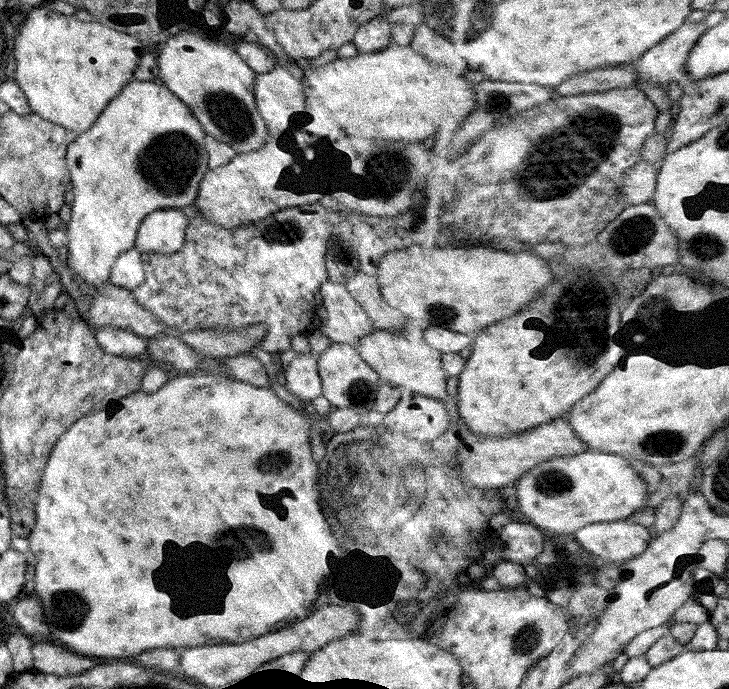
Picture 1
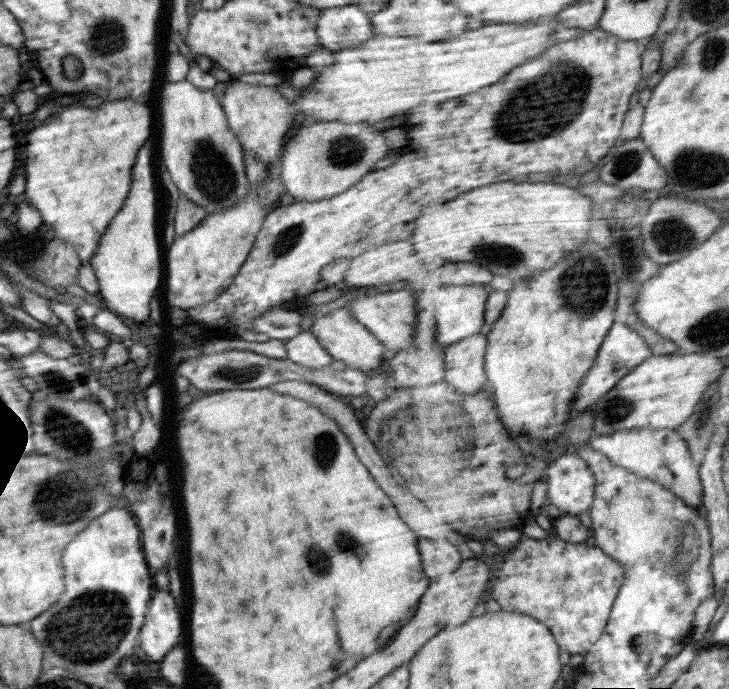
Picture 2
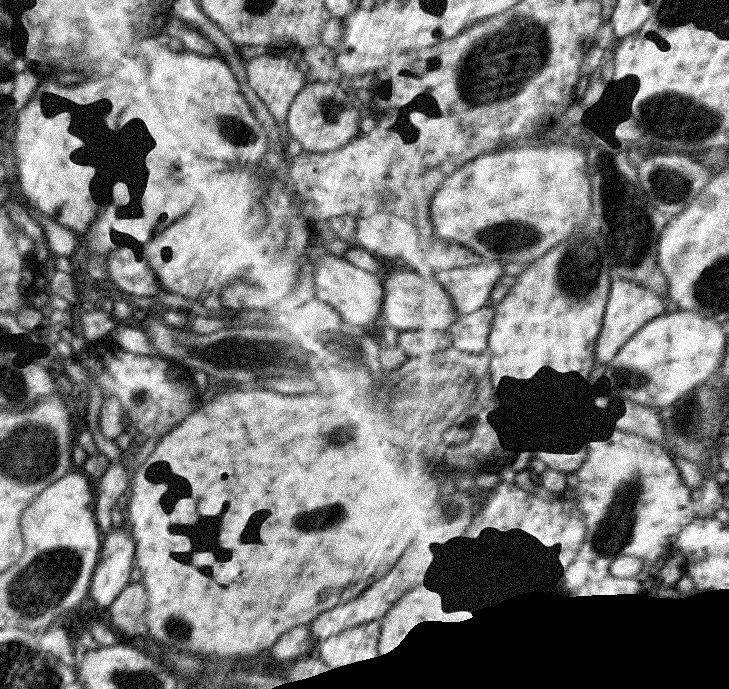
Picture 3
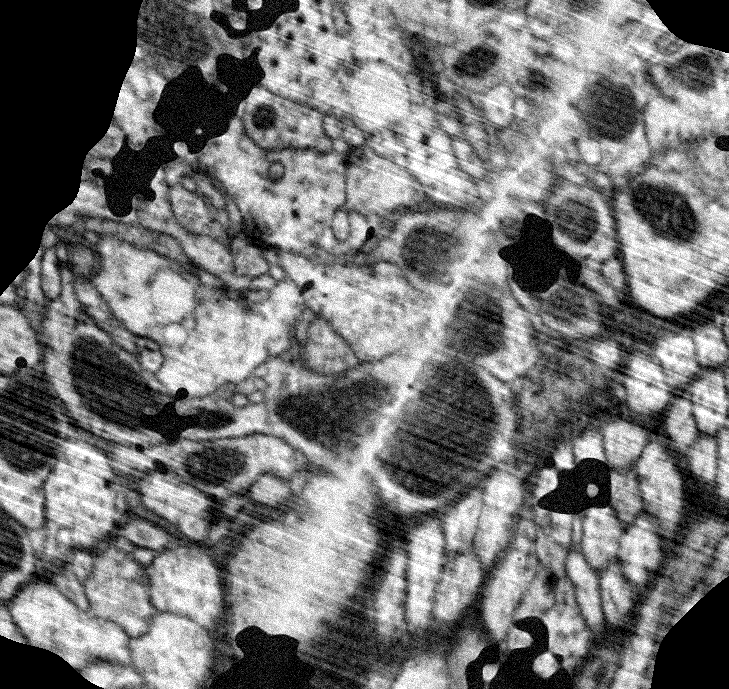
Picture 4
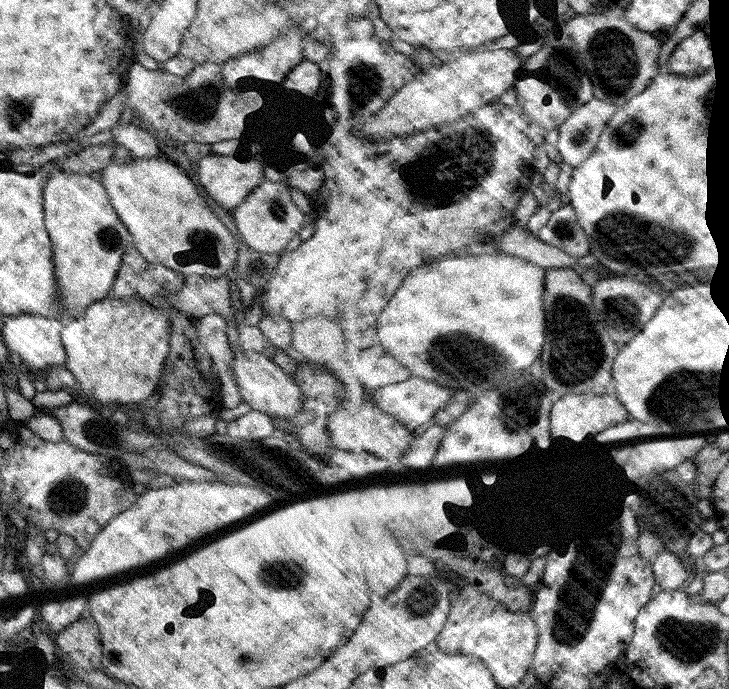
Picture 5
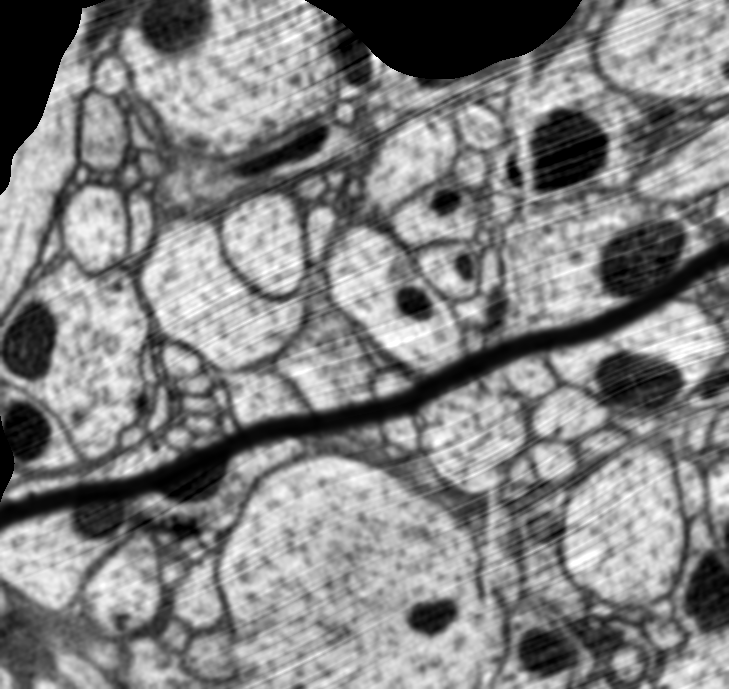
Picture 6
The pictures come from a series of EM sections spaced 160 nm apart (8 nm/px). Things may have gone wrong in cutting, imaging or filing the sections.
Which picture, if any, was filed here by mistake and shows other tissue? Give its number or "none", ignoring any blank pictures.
4

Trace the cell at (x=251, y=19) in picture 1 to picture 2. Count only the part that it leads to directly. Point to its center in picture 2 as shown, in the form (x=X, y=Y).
(x=268, y=31)

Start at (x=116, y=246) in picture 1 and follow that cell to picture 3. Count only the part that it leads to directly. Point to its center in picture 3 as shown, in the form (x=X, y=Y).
(x=156, y=181)

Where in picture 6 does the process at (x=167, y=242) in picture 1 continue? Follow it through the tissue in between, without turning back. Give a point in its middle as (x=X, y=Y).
(x=179, y=361)

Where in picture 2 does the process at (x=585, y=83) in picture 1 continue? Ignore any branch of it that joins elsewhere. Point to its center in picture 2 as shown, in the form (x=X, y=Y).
(x=587, y=15)

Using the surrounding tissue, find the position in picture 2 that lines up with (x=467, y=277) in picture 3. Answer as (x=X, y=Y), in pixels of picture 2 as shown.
(x=474, y=295)

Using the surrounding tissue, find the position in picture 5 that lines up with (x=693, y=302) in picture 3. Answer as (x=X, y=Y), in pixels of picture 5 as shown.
(x=638, y=418)

